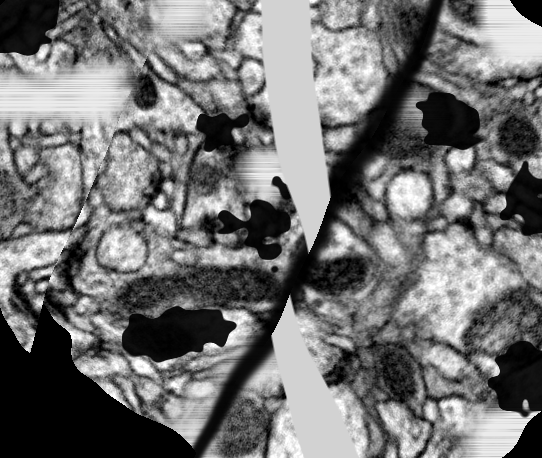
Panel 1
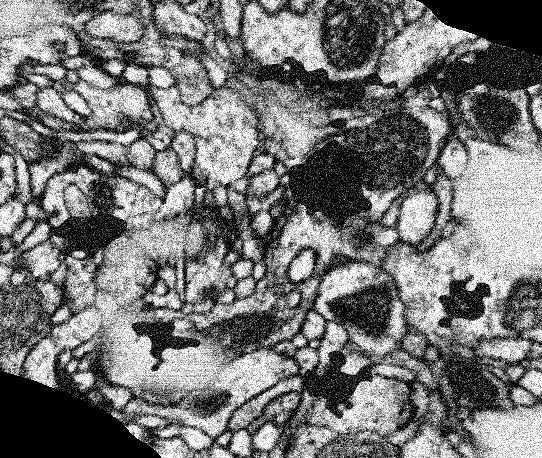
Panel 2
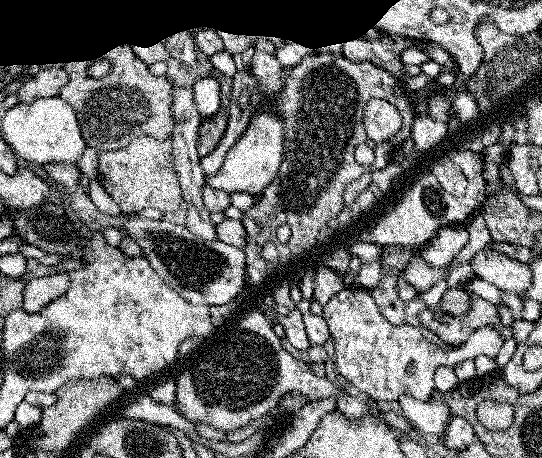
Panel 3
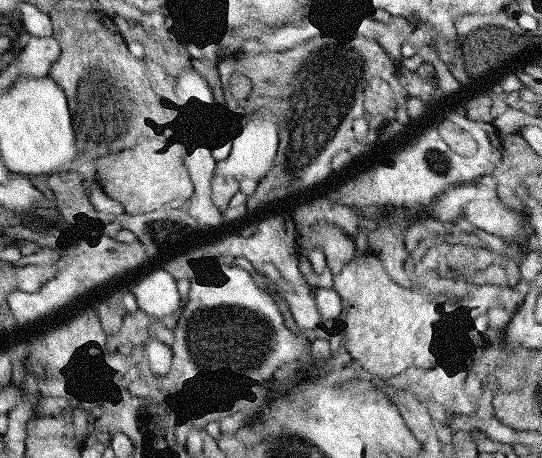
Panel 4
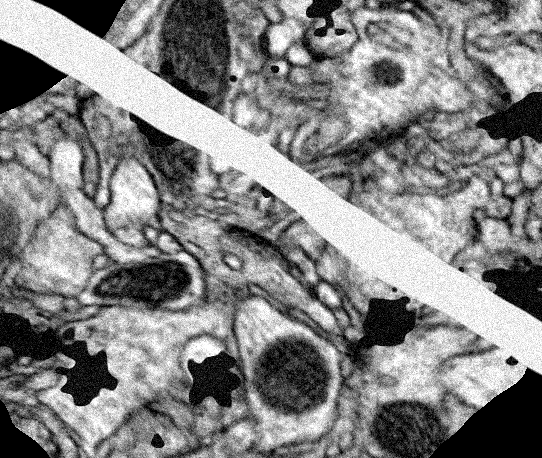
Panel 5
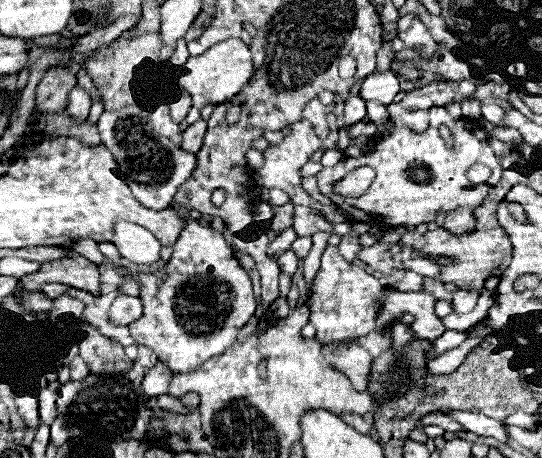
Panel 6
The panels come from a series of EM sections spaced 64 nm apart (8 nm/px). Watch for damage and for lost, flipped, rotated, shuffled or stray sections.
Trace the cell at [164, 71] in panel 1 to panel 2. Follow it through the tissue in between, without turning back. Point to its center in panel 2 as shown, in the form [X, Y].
[137, 174]

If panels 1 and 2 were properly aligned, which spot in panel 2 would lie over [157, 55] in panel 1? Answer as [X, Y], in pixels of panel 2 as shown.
[101, 157]

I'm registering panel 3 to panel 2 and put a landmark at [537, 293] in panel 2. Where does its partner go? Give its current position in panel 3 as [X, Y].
[49, 366]

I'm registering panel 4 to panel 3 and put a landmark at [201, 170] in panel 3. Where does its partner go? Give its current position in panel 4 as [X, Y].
[213, 158]

